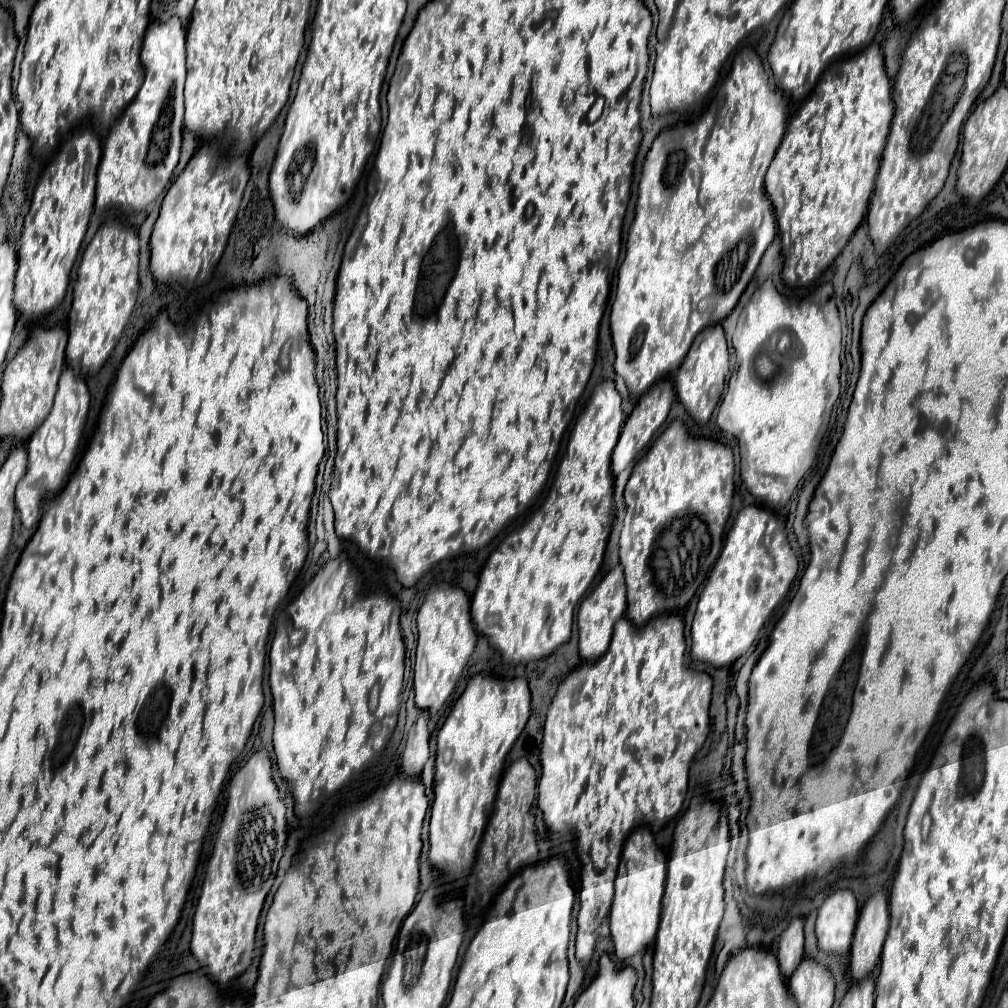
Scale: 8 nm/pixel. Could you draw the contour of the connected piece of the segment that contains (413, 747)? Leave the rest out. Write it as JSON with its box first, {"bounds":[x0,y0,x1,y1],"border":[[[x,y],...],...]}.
{"bounds":[402,712,428,776],"border":[[[422,712],[418,716],[418,720],[414,722],[414,726],[408,730],[406,736],[406,748],[402,754],[402,770],[404,774],[412,774],[412,776],[420,776],[426,760],[428,760],[428,714]]]}

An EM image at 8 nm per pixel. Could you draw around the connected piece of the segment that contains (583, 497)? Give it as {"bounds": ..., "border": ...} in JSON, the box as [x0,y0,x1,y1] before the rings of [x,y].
{"bounds":[472,380,624,662],"border":[[[612,380],[600,382],[584,412],[578,416],[570,434],[566,454],[558,466],[554,484],[548,498],[524,526],[506,536],[500,546],[490,554],[486,566],[480,572],[476,592],[472,596],[472,622],[476,630],[488,636],[490,646],[496,648],[504,662],[530,662],[552,654],[558,646],[566,644],[572,632],[574,608],[592,584],[606,550],[610,528],[614,522],[614,476],[610,472],[610,456],[618,442],[620,428],[624,424],[624,412],[620,408],[620,394]]]}

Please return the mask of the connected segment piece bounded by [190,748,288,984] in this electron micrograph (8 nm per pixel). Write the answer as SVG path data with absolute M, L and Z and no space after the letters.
M260 748L230 778L228 804L214 844L214 860L208 862L192 920L190 952L198 962L206 964L218 984L244 974L252 962L258 916L272 888L286 838L286 806L272 780L272 762L266 750Z

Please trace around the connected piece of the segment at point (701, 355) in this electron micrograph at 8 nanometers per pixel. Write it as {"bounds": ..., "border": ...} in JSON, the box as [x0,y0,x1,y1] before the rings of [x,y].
{"bounds":[676,324,730,424],"border":[[[716,324],[712,328],[706,328],[704,332],[700,332],[696,336],[696,340],[692,342],[692,348],[688,352],[688,356],[684,358],[678,374],[676,374],[676,394],[678,400],[682,402],[682,406],[686,408],[686,412],[698,422],[698,424],[706,424],[722,396],[722,388],[726,382],[726,374],[728,374],[728,366],[730,366],[730,356],[728,356],[728,346],[726,346],[726,338],[722,332],[722,326]]]}

